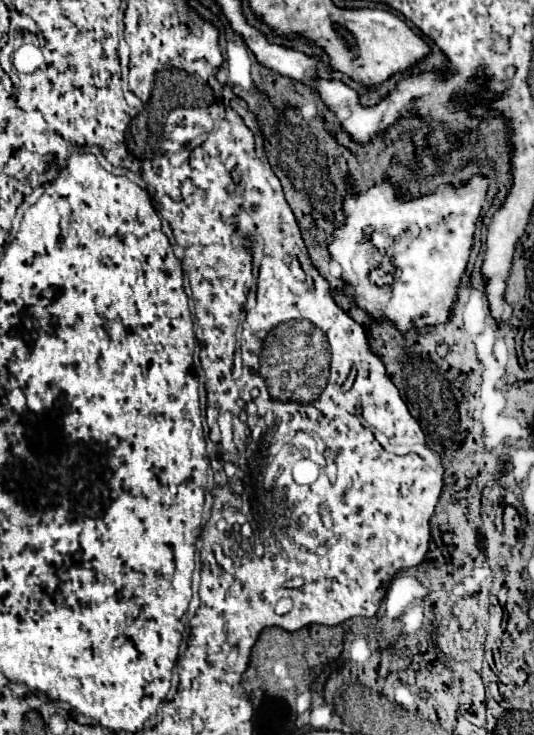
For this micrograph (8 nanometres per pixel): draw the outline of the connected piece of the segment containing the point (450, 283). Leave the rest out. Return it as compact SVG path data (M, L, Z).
M472 176L472 180L460 188L440 186L434 194L400 202L392 182L384 180L364 194L346 198L344 226L334 232L334 240L330 242L330 254L336 262L340 262L342 278L348 284L346 294L350 294L354 302L372 318L386 316L402 332L406 332L410 326L422 328L446 322L448 310L456 300L458 282L466 270L474 224L480 216L486 188L488 178Z

